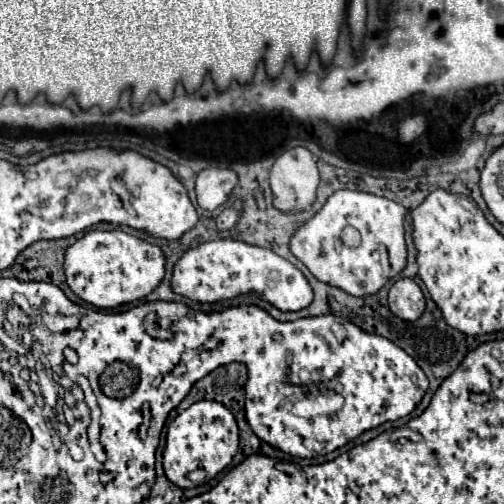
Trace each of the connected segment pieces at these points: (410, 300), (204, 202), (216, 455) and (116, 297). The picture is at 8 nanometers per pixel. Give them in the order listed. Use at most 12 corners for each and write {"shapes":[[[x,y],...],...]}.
{"shapes":[[[400,279],[388,293],[390,311],[418,321],[426,309],[422,289]],[[204,169],[196,199],[214,211],[228,201],[238,177],[230,169]],[[196,401],[168,425],[162,467],[180,489],[202,467],[212,481],[238,451],[218,401]],[[120,229],[68,247],[68,287],[114,309],[164,277],[164,253]]]}

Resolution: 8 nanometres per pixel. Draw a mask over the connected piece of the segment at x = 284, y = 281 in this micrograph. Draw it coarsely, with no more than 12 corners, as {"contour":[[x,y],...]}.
{"contour":[[206,241],[170,287],[198,303],[256,293],[280,311],[312,303],[290,261],[244,241]]}

